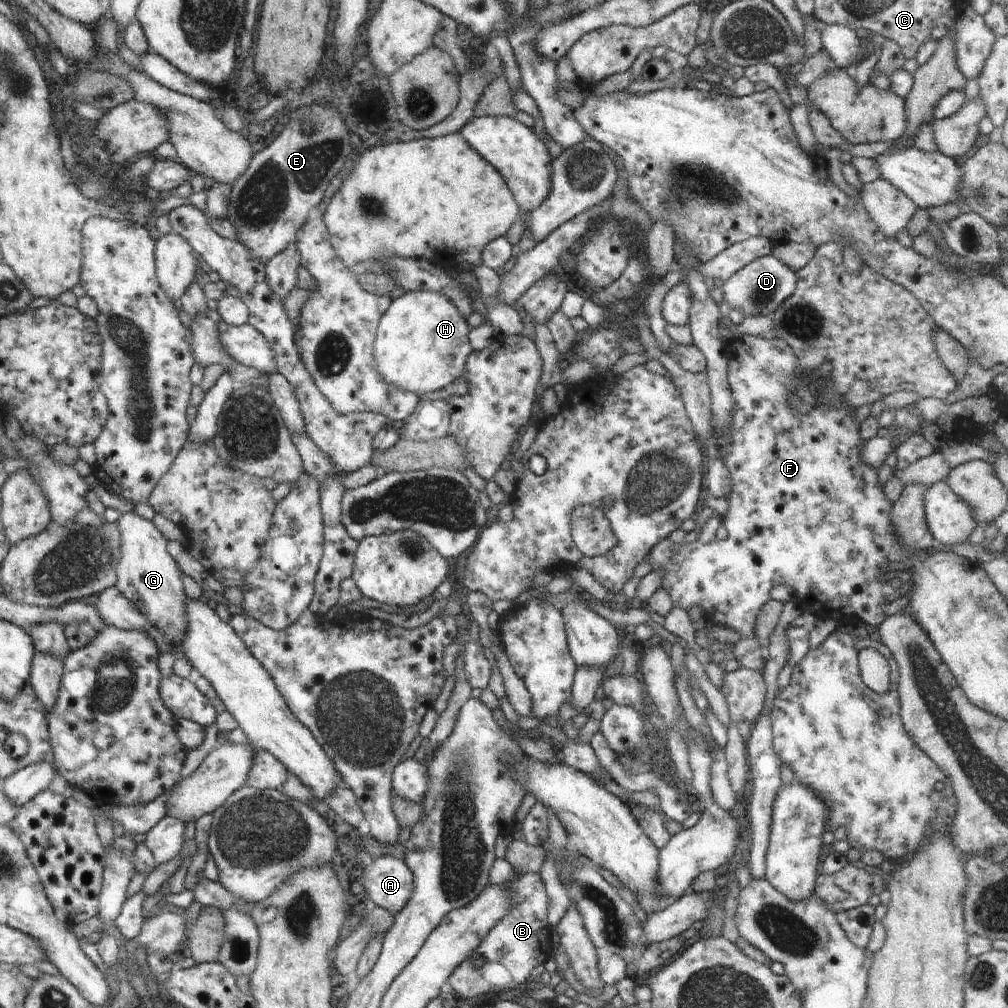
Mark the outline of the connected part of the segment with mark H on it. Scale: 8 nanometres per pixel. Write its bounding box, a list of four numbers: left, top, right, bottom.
[374,291,473,399]

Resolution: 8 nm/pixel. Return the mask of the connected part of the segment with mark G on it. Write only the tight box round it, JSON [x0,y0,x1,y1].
[114,513,187,646]

